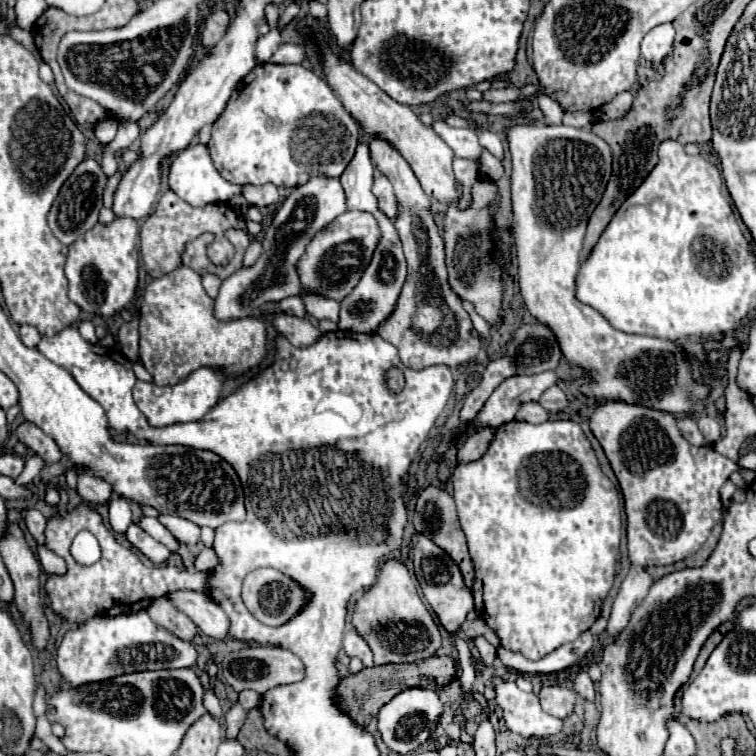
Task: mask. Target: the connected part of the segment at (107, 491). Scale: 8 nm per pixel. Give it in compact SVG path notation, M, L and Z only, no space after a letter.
M79 473L77 493L81 495L83 501L87 501L91 505L103 505L109 501L113 491L111 491L111 485L105 483L103 479L93 477L91 473Z

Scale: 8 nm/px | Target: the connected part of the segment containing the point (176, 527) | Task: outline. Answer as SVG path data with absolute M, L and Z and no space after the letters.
M161 515L159 521L179 539L179 541L199 541L201 539L201 529L177 515Z

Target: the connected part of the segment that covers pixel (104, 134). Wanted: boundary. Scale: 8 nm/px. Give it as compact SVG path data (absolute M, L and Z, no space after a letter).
M107 119L107 121L101 121L97 127L95 127L95 137L99 143L111 143L113 137L117 133L117 123L113 119Z

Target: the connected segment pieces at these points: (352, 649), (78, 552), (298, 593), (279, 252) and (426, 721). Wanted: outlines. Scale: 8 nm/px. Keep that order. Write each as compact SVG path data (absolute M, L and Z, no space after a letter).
M349 629L349 631L345 633L345 637L343 637L343 651L345 651L347 657L357 657L357 659L361 659L365 667L373 667L373 665L375 665L375 663L373 663L371 649L367 647L367 643L365 643L359 635L355 635L353 629Z
M79 531L71 543L71 557L79 565L93 565L99 561L99 555L101 547L95 535L91 535L91 531Z
M265 567L265 569L251 571L243 581L243 603L247 605L249 613L255 619L259 619L269 627L281 627L283 623L291 621L309 599L311 599L311 593L307 589L303 589L297 581L293 581L291 577L287 577L277 569Z
M311 177L307 183L297 185L291 195L281 203L275 213L269 229L263 233L263 255L249 269L239 269L235 275L223 281L219 295L215 297L215 319L231 321L249 317L251 311L263 307L263 303L277 303L285 297L299 295L305 301L307 313L315 319L329 319L333 323L339 321L339 303L333 299L323 299L321 295L307 295L299 287L299 275L295 271L295 263L299 263L311 235L321 231L327 223L345 213L345 195L339 179L329 177Z
M413 687L407 691L401 691L399 695L395 695L387 705L381 707L379 715L377 715L377 729L381 733L383 743L395 751L397 755L407 755L417 751L435 731L439 717L443 713L443 705L441 699L435 691L431 689L423 689L423 687Z

